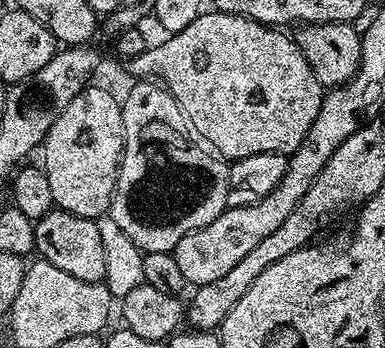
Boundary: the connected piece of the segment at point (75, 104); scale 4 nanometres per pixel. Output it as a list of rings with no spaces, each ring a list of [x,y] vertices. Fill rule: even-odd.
[[[91,85],[73,97],[53,121],[41,144],[41,166],[49,177],[49,189],[58,210],[93,220],[110,212],[123,157],[122,111],[121,104]]]

